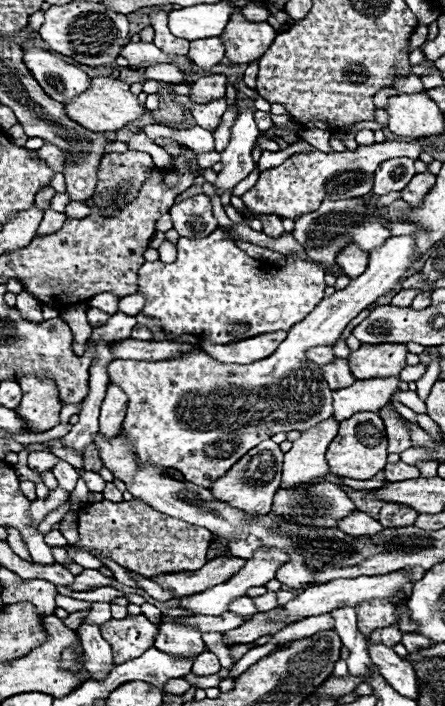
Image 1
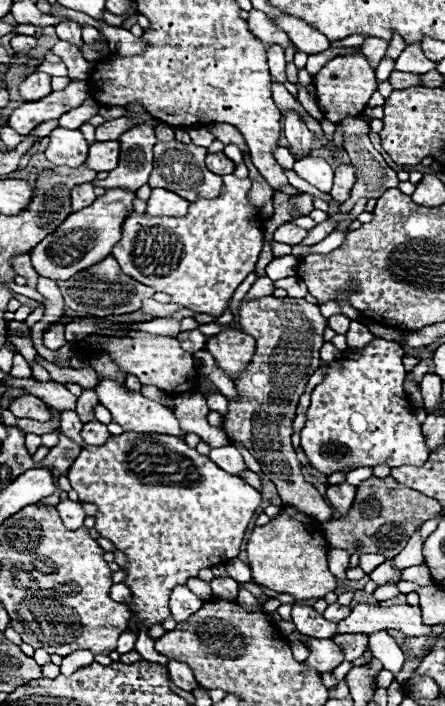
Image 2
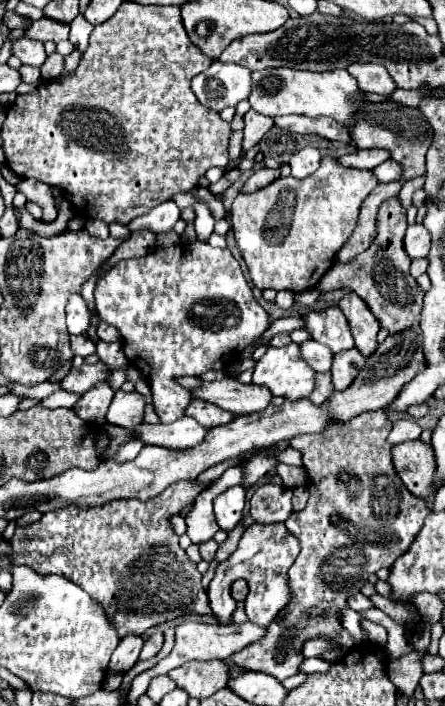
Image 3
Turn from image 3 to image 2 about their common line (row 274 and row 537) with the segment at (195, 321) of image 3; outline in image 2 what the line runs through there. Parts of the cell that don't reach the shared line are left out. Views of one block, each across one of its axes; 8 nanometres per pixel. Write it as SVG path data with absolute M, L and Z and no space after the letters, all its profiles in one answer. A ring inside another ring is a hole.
M124 432L112 436L104 446L84 446L68 472L68 480L80 494L80 502L98 506L94 514L98 534L126 554L128 564L122 568L126 572L124 584L132 594L126 606L132 618L146 626L162 624L170 616L168 600L174 586L186 584L188 578L196 578L204 568L224 564L238 556L246 526L262 502L260 492L242 478L220 470L208 456L188 448L180 438L166 434Z

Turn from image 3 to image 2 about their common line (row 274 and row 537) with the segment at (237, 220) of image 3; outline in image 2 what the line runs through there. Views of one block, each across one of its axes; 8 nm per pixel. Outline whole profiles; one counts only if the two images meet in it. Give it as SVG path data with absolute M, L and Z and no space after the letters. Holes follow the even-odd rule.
M284 508L268 526L256 526L246 544L246 552L252 568L252 584L292 594L296 600L324 598L336 588L336 578L328 570L328 546L324 546L320 524L306 514L300 514L296 508Z

